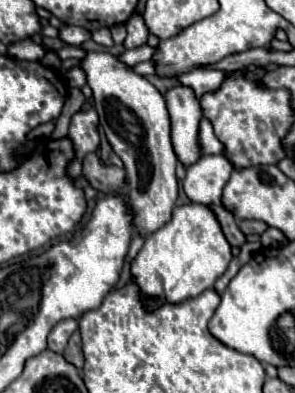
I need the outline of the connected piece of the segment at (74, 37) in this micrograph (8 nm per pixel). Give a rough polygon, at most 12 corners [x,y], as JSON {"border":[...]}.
{"border":[[62,26],[60,38],[80,46],[90,32],[80,26]]}

